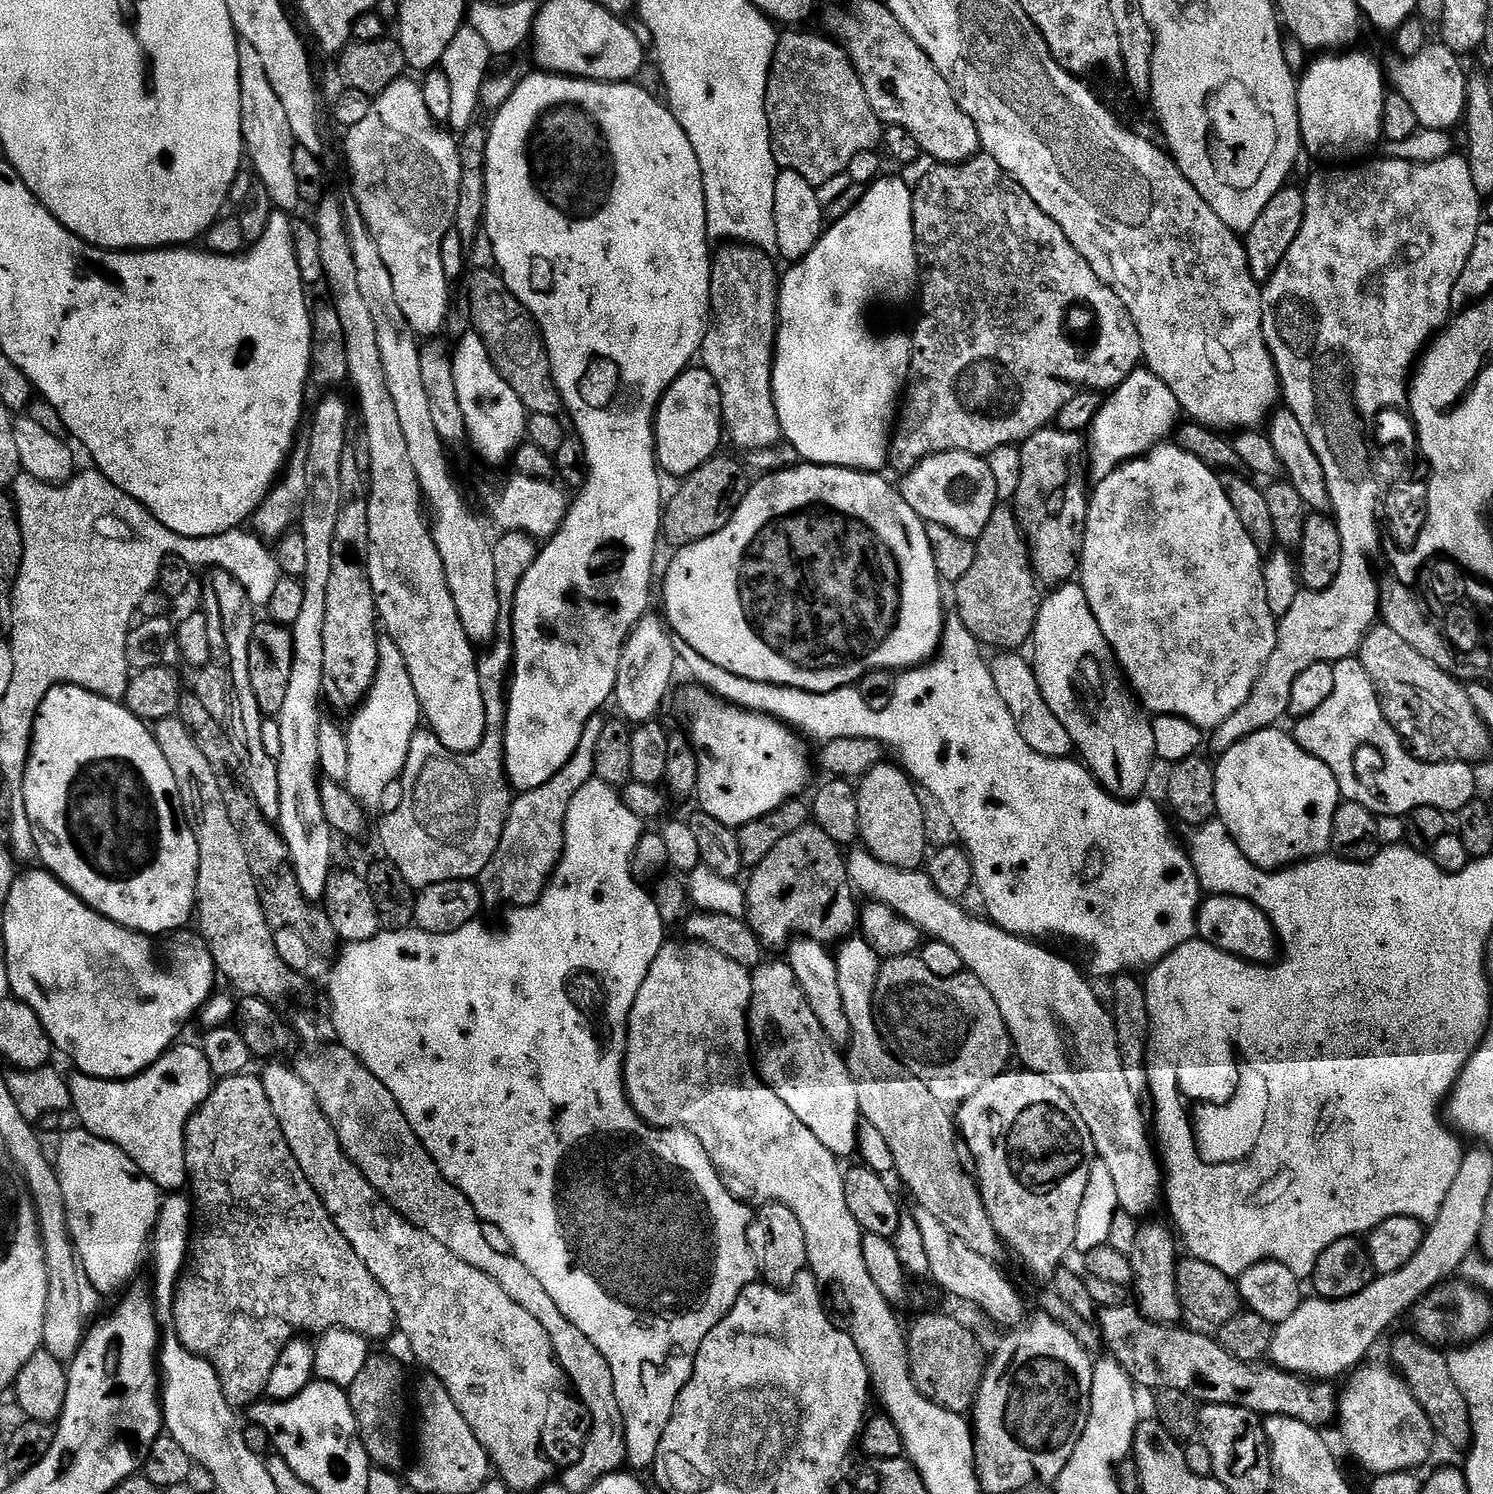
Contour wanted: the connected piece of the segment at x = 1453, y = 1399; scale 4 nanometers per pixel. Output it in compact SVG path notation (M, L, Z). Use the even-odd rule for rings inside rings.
M1407 1335L1393 1338L1391 1367L1408 1383L1414 1398L1418 1398L1418 1406L1426 1410L1426 1418L1430 1418L1430 1426L1437 1437L1441 1441L1445 1440L1452 1448L1467 1449L1472 1443L1470 1412L1466 1398L1462 1398L1462 1390L1458 1390L1458 1382L1454 1382L1454 1377L1450 1374L1447 1355L1419 1336Z

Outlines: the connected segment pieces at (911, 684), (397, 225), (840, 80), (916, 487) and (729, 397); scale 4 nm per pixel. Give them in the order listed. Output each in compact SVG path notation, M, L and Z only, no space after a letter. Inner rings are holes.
M945 615L944 635L940 637L940 646L935 657L917 667L901 671L896 676L896 689L892 695L892 701L878 709L868 708L866 702L862 702L862 694L859 687L856 686L839 688L833 692L807 692L801 688L787 688L781 684L754 682L750 678L730 674L730 670L722 670L722 666L714 666L714 662L706 662L706 658L702 658L702 654L698 654L693 648L686 646L686 642L679 639L675 641L676 655L679 663L683 667L685 664L689 674L700 683L697 685L701 689L707 690L713 696L720 697L721 700L727 700L730 704L736 704L739 708L745 708L748 712L758 712L761 716L771 716L773 720L787 724L789 728L805 737L813 736L816 742L833 740L834 738L864 738L877 740L879 744L884 745L885 749L892 751L893 748L897 756L895 759L899 761L904 771L925 793L928 791L940 803L945 818L952 823L952 828L956 831L957 836L955 839L968 853L972 863L974 884L978 892L980 888L980 896L984 899L984 908L988 911L985 912L987 919L1002 930L1025 938L1061 936L1064 940L1085 944L1086 947L1096 951L1092 956L1092 972L1096 976L1115 978L1129 970L1136 970L1132 968L1151 970L1166 954L1173 952L1175 948L1182 946L1187 940L1191 940L1197 935L1196 913L1202 903L1202 889L1192 866L1192 859L1188 857L1187 851L1181 845L1180 848L1176 845L1176 840L1172 837L1171 830L1168 829L1169 817L1166 815L1165 809L1163 807L1160 809L1154 801L1144 800L1145 798L1136 798L1129 802L1110 795L1100 787L1095 776L1079 759L1043 756L1038 754L1038 750L1030 750L1030 746L1026 746L1022 734L1018 734L1014 718L1010 714L1010 710L1006 710L1006 702L1002 702L1002 694L998 694L998 686L994 686L991 667L986 663L986 660L984 664L984 656L980 653L979 642L981 643L981 641L978 639L977 633L973 629L972 633L964 625L965 617L963 615L955 615Z
M396 79L373 99L365 120L347 129L344 156L352 175L351 199L359 206L374 242L378 242L378 251L382 254L382 262L386 262L386 270L390 270L402 314L406 314L406 322L417 337L432 338L435 332L443 328L445 331L450 320L450 281L446 278L446 270L442 270L442 238L453 231L456 223L462 190L462 158L457 137L447 127L441 126L430 110L426 110L426 98L422 98L420 84L406 79Z
M788 30L788 32L779 37L776 41L776 49L774 50L774 58L770 66L770 74L768 75L768 85L766 86L766 114L768 115L768 125L770 126L770 138L772 139L772 153L776 159L777 169L786 172L797 172L802 174L802 178L806 178L806 182L814 185L825 184L830 182L830 178L835 176L843 176L848 171L850 162L854 162L854 158L863 152L870 152L881 147L884 139L885 125L878 118L878 114L874 114L874 106L870 106L870 98L866 98L866 90L862 86L862 78L858 78L858 70L854 70L852 59L849 58L847 50L840 47L835 40L827 35L815 36L812 32L800 32L804 30Z
M943 452L928 456L914 470L903 473L901 480L904 481L899 481L898 487L902 498L928 524L946 526L946 530L954 530L954 534L962 534L962 538L974 541L979 541L988 532L990 514L994 514L998 501L994 478L990 475L990 466L985 457L976 456L973 452Z
M724 246L719 253L715 253L712 261L712 314L708 325L708 333L704 335L704 345L700 347L699 359L702 361L702 367L714 378L714 382L720 391L722 398L722 414L724 422L723 431L737 444L740 448L745 448L748 454L759 452L762 448L774 448L781 443L782 433L778 414L774 406L774 394L772 393L772 362L776 359L776 329L778 327L778 313L780 311L780 282L781 277L776 276L776 268L772 265L773 257L767 252L760 251L759 248L751 246Z

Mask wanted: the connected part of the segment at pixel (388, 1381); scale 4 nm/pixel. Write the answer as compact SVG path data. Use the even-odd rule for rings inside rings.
M372 1354L369 1355L366 1366L362 1366L358 1378L354 1378L354 1382L346 1389L360 1431L360 1441L369 1461L377 1468L400 1470L406 1464L406 1456L404 1460L404 1372L406 1372L405 1365L399 1364L394 1358L386 1354L380 1356Z

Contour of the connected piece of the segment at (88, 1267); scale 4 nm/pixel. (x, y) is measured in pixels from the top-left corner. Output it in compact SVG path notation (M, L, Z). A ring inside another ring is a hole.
M79 1126L73 1128L73 1132L61 1138L56 1156L54 1152L56 1177L62 1186L66 1206L68 1233L72 1236L72 1247L76 1249L76 1259L87 1287L89 1284L100 1296L119 1297L129 1287L127 1284L131 1282L140 1258L143 1254L145 1257L149 1247L156 1220L160 1217L162 1189L118 1146L85 1132Z

